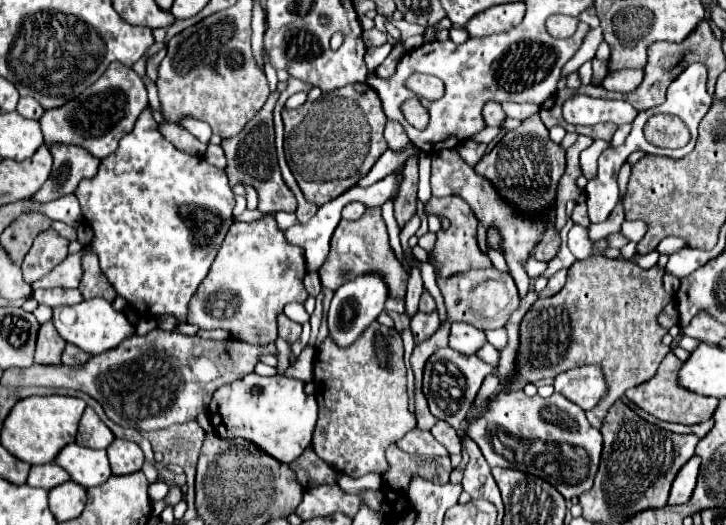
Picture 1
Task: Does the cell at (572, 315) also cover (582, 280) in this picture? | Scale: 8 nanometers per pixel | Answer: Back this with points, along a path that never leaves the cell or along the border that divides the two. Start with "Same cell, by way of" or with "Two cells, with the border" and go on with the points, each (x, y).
Same cell, by way of (571, 311)

